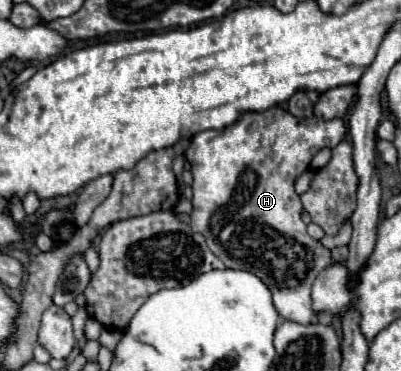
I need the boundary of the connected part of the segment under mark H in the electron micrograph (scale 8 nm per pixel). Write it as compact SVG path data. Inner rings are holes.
M270 107L262 113L246 113L234 125L224 129L200 131L192 137L192 145L186 151L190 171L194 175L194 197L190 227L198 231L210 251L228 267L254 273L272 293L274 307L280 317L302 325L318 323L320 313L312 307L312 285L320 271L338 263L330 249L318 239L312 239L302 221L302 203L294 191L294 181L310 167L312 157L328 147L334 149L346 137L346 123L342 119L324 121L320 117L298 119L282 107Z

